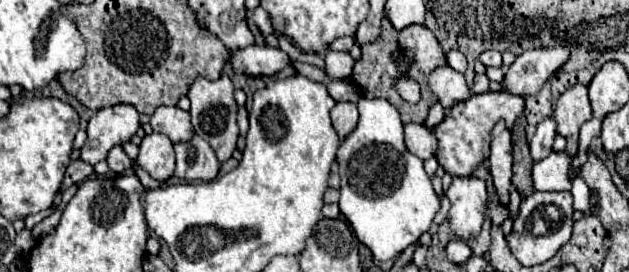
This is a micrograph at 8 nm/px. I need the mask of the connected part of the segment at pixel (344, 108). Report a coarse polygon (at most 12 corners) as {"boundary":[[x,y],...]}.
{"boundary":[[336,102],[332,126],[346,138],[358,124],[356,104]]}

